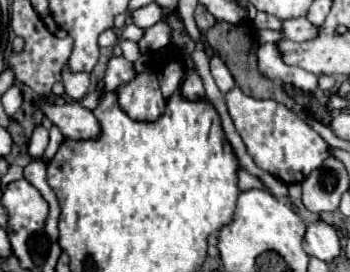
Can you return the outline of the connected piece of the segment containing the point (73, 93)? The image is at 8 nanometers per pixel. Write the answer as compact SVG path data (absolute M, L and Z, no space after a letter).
M67 68L63 70L63 84L65 84L65 90L67 90L67 96L71 100L81 100L87 96L87 90L89 90L89 74L73 74L69 72Z

